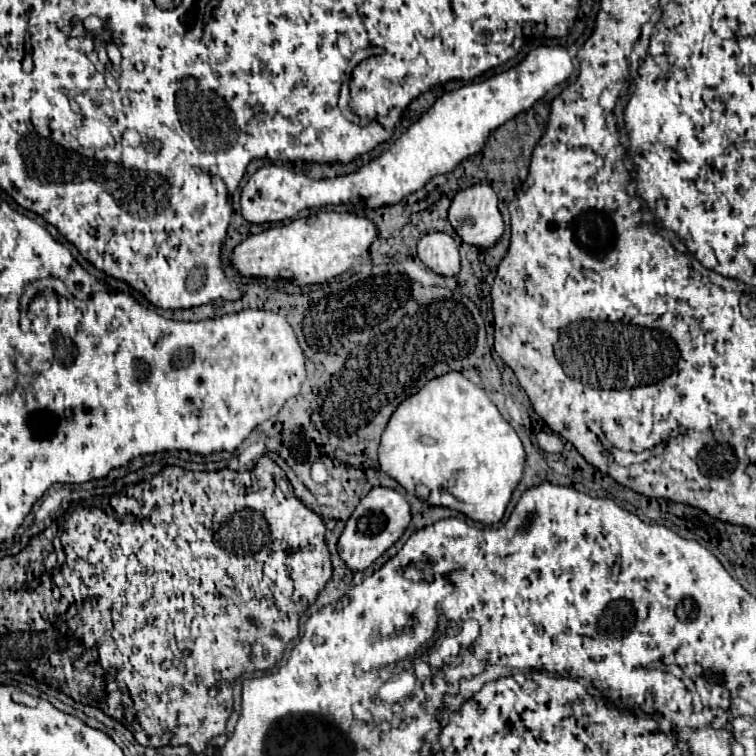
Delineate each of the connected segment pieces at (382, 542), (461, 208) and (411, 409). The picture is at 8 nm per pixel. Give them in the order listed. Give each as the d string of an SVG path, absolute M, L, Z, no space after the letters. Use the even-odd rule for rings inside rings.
M374 487L358 503L356 511L348 519L338 539L338 553L352 571L364 571L368 565L372 565L386 549L390 549L402 537L408 523L410 523L410 505L406 497L388 487Z
M472 185L458 191L448 209L448 221L452 223L454 231L462 237L462 241L476 245L476 247L490 247L494 245L504 233L504 221L498 211L498 199L490 185Z
M444 373L434 377L428 385L424 385L424 389L404 399L396 407L396 413L392 413L378 447L380 469L396 479L408 493L414 493L414 487L422 483L430 489L430 505L460 511L484 525L498 523L504 517L512 491L522 477L524 455L522 441L510 423L500 415L486 391L470 383L462 373Z

